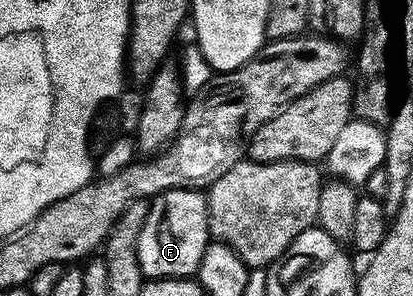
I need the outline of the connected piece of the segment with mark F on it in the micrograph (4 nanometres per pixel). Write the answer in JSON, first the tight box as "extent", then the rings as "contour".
{"extent":[138,187,212,279],"contour":[[[193,187],[164,191],[161,195],[153,196],[150,212],[144,221],[144,229],[140,229],[138,242],[138,256],[140,269],[146,279],[184,279],[197,272],[200,261],[206,252],[206,244],[211,242],[212,236],[208,225],[208,205],[205,194]]]}

